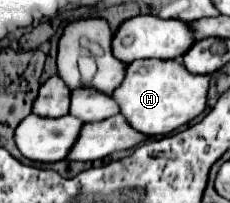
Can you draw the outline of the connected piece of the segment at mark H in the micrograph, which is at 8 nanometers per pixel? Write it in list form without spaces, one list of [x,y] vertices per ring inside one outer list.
[[[137,60],[125,68],[125,78],[111,98],[117,102],[121,116],[137,132],[147,136],[165,136],[175,128],[191,122],[205,108],[209,76],[189,74],[181,60]]]

